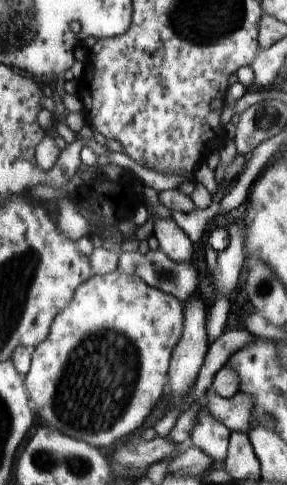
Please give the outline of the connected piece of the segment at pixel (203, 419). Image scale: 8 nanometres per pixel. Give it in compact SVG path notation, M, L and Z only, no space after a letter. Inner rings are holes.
M202 405L188 443L209 454L215 466L220 466L227 457L230 435L231 430Z

